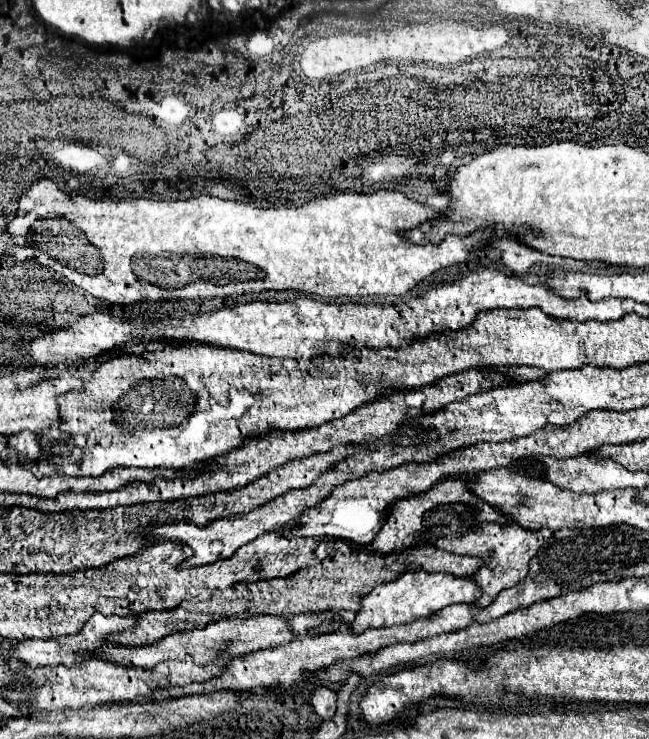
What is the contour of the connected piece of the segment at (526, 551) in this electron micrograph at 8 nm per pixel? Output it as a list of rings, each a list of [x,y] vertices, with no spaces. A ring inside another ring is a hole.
[[[475,523],[465,535],[453,535],[453,537],[445,537],[445,539],[433,539],[433,535],[425,533],[421,537],[425,537],[433,547],[437,549],[445,549],[449,553],[457,553],[457,555],[471,555],[471,557],[481,557],[483,563],[477,569],[477,573],[473,573],[473,579],[479,583],[479,587],[483,589],[481,599],[477,601],[477,607],[487,607],[489,603],[493,603],[493,599],[509,587],[515,587],[521,579],[527,577],[529,573],[529,561],[537,555],[537,551],[543,547],[543,543],[553,535],[553,531],[549,527],[541,527],[537,531],[519,527],[519,525],[511,525],[511,523]]]

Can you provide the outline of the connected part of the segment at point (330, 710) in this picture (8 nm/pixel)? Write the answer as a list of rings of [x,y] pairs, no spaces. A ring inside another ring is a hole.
[[[329,687],[315,689],[309,703],[321,719],[331,719],[335,715],[335,693]]]

